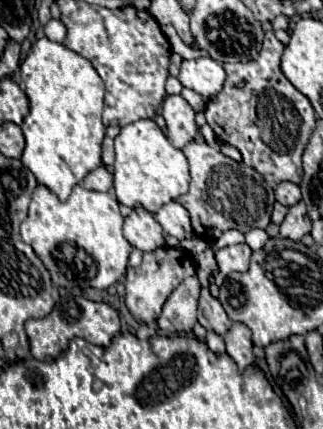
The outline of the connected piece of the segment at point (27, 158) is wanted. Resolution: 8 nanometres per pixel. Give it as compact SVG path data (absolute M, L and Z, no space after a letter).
M47 37L39 39L21 63L21 79L31 105L21 125L27 141L21 161L41 185L61 201L67 201L71 189L81 185L87 173L101 165L101 143L105 137L101 111L105 85L87 59Z

